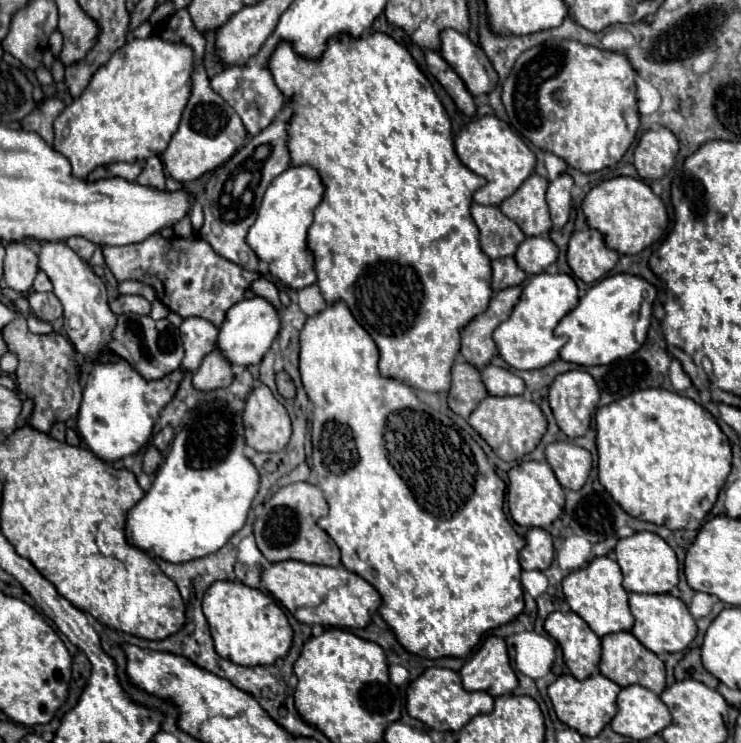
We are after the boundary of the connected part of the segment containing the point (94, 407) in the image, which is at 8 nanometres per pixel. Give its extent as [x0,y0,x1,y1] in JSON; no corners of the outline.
[76,360,180,464]

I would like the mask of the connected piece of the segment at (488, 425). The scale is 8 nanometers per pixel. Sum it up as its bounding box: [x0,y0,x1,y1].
[468,396,546,462]

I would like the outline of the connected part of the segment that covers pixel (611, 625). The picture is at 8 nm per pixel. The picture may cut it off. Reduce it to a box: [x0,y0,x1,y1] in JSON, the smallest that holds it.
[562,556,634,636]

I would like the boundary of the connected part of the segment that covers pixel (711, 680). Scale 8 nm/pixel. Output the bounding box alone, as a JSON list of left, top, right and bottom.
[674,648,718,688]

